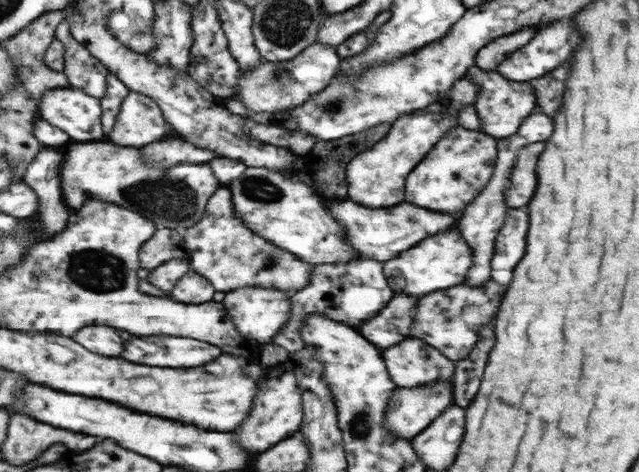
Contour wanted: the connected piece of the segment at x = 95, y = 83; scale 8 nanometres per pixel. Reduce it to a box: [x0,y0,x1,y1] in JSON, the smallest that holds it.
[55,19,109,97]

